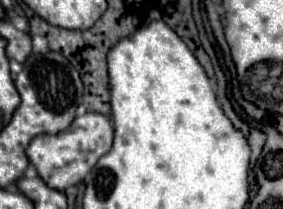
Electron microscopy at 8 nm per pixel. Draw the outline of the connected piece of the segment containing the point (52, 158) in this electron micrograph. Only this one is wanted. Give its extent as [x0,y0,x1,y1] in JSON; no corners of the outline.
[27,113,113,191]

